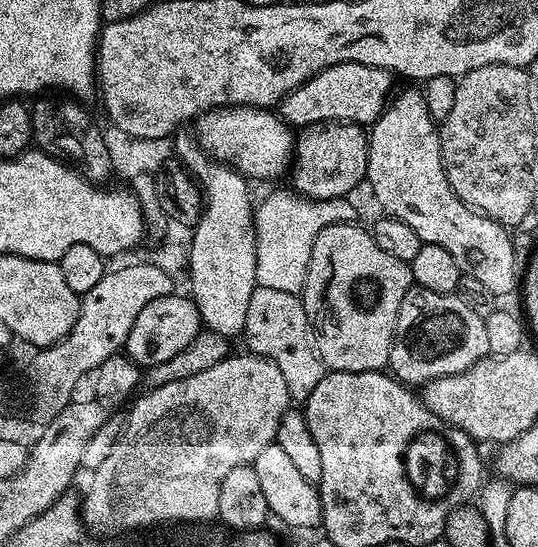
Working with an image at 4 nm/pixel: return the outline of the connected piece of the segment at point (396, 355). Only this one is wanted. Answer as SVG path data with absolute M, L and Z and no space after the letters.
M412 286L401 302L391 347L390 375L408 386L461 374L489 353L485 319L478 316L458 294L433 294Z

